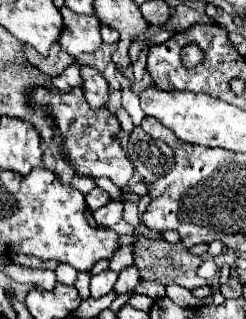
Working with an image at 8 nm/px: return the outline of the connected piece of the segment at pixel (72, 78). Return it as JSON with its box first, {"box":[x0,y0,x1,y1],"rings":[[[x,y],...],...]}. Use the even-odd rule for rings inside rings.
{"box":[52,66,84,92],"rings":[[[68,66],[68,70],[64,70],[58,78],[52,78],[52,86],[54,88],[60,88],[64,92],[68,90],[74,90],[74,88],[82,88],[84,82],[82,82],[82,76],[80,76],[80,66]]]}

